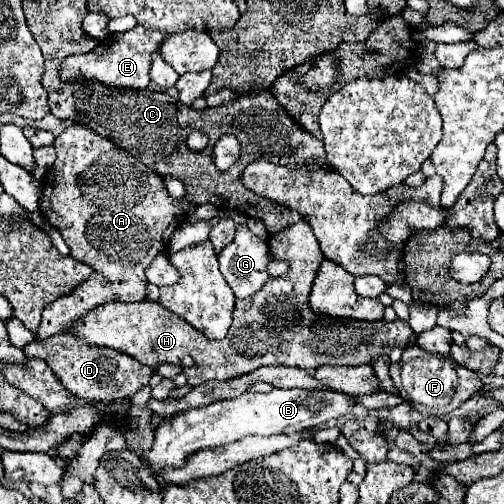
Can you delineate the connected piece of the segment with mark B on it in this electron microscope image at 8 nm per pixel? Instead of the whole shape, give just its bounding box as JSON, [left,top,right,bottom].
[140,388,354,474]

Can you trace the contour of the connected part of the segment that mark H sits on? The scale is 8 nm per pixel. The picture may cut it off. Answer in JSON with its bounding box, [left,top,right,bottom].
[70,220,412,386]

